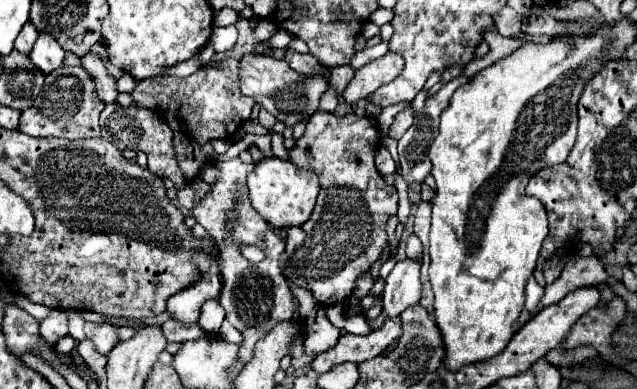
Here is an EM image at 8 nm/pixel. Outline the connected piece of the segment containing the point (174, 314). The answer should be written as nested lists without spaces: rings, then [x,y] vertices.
[[[197,255],[195,263],[203,273],[203,281],[183,289],[181,293],[169,297],[167,301],[169,319],[183,325],[197,323],[203,303],[209,299],[215,299],[221,293],[221,279],[219,279],[217,265],[209,261],[205,255]]]

